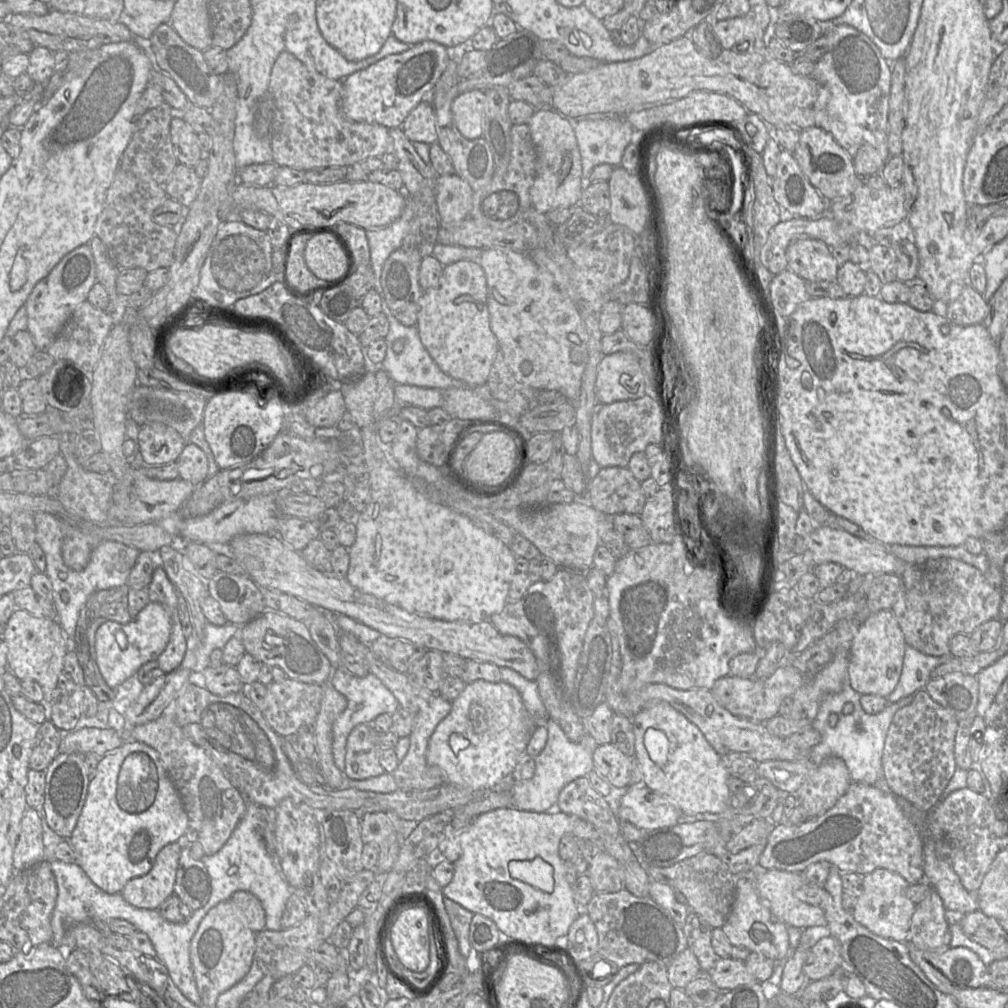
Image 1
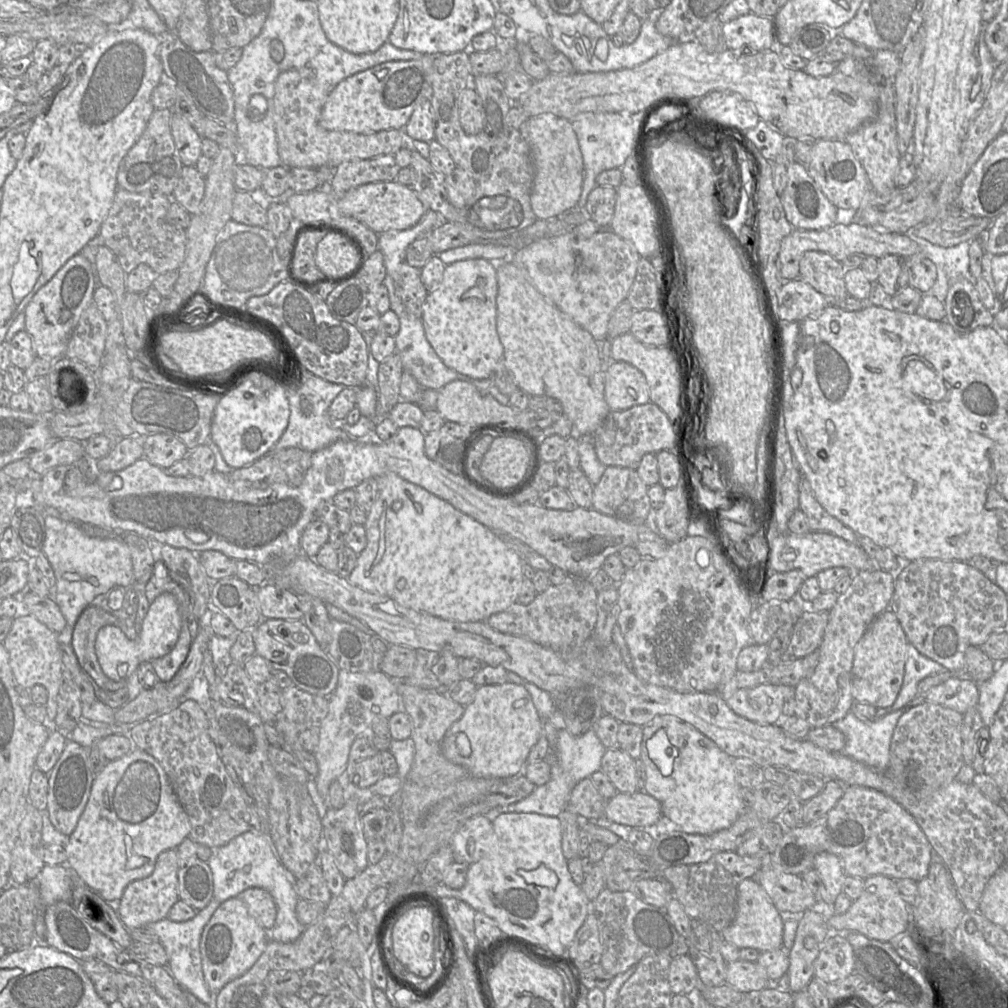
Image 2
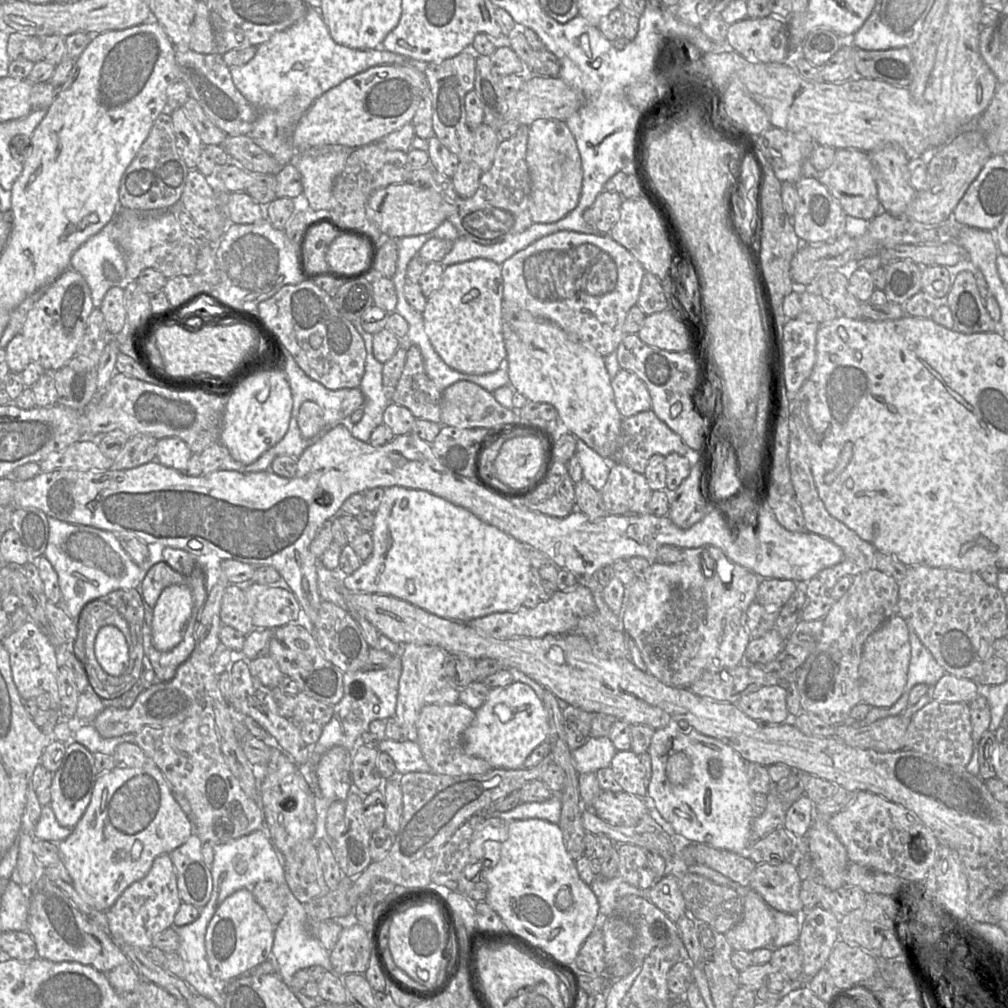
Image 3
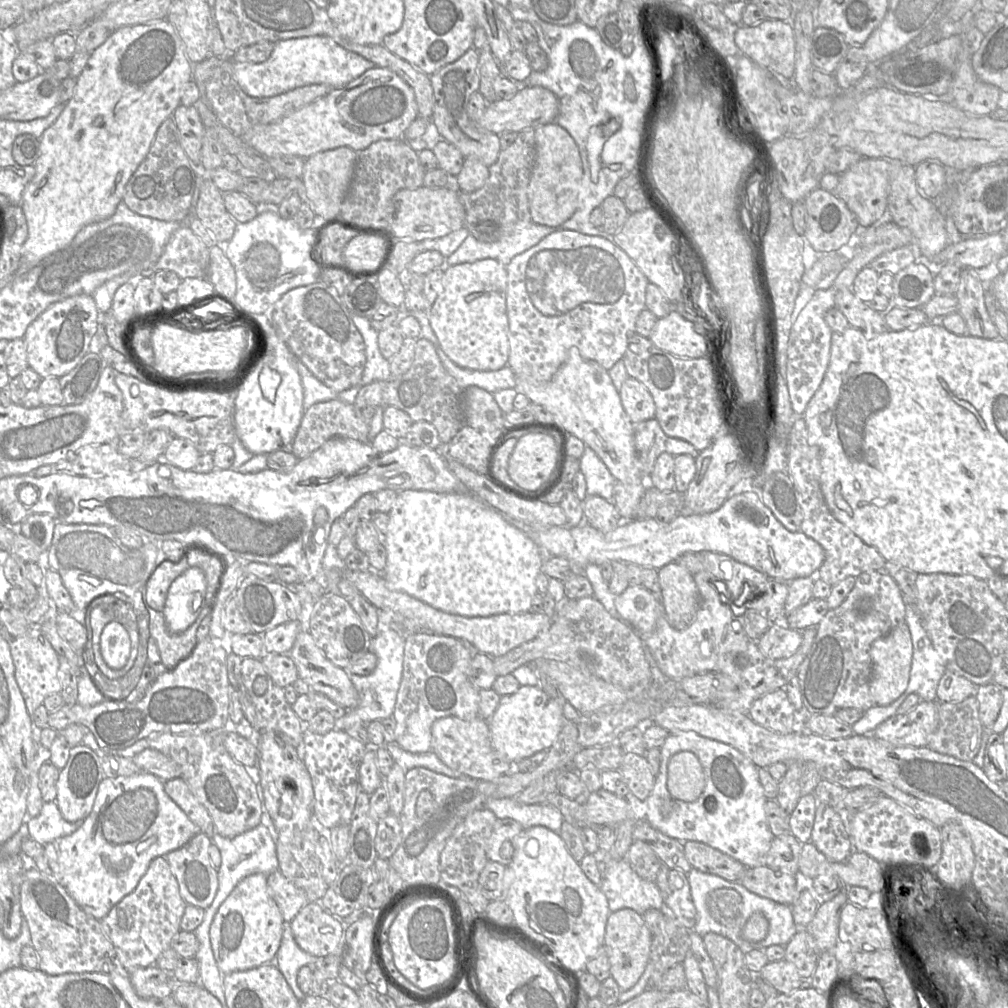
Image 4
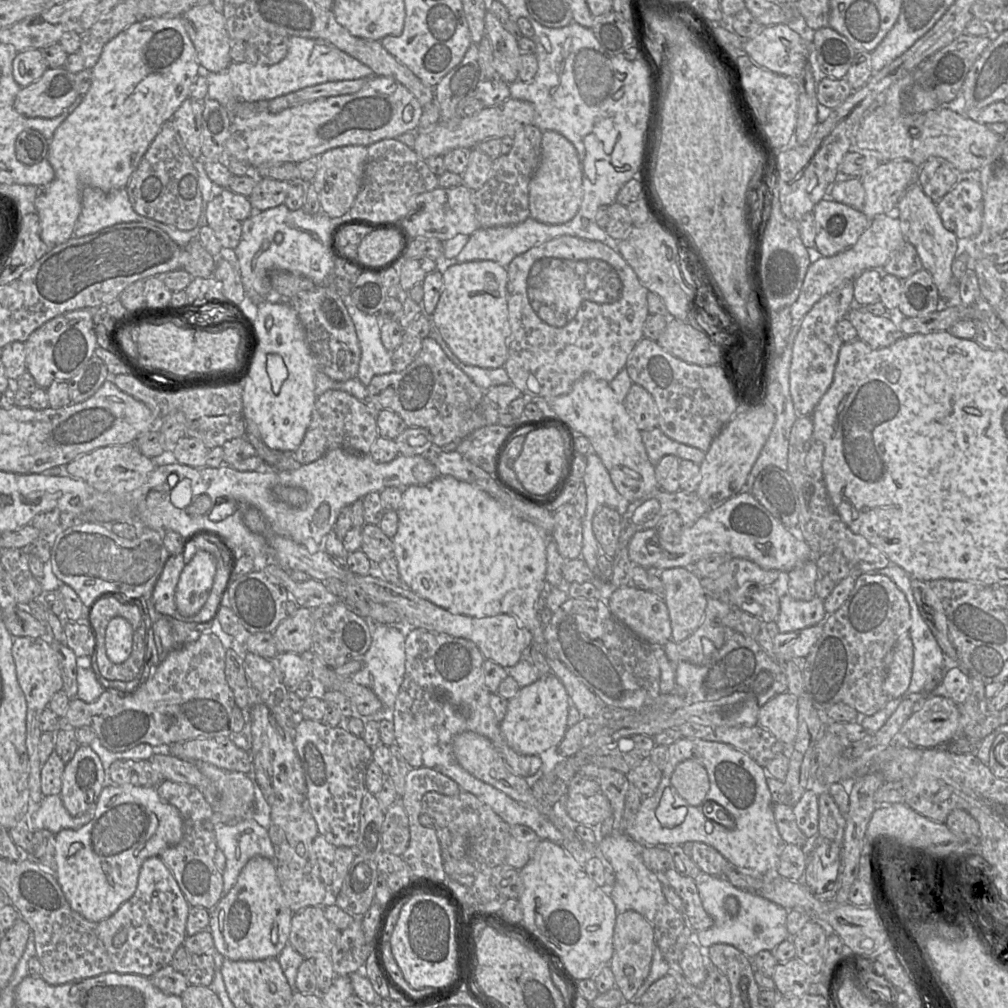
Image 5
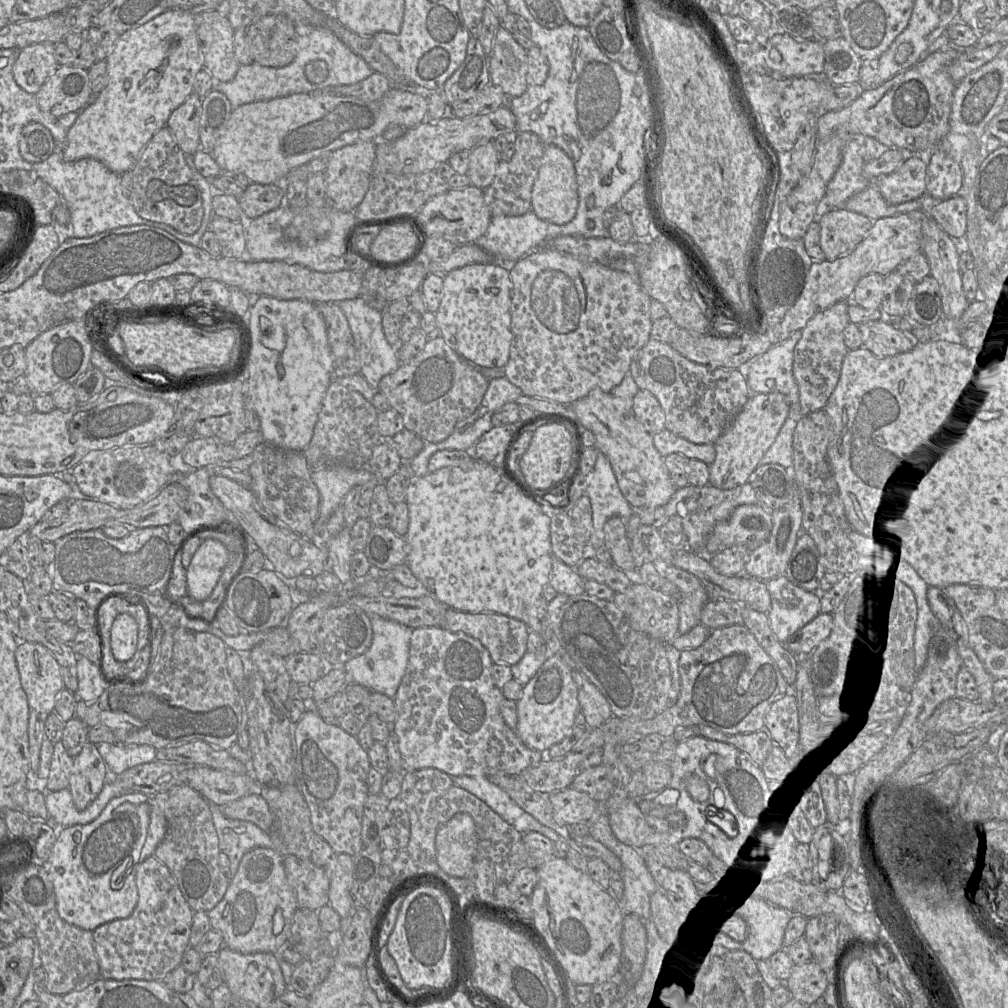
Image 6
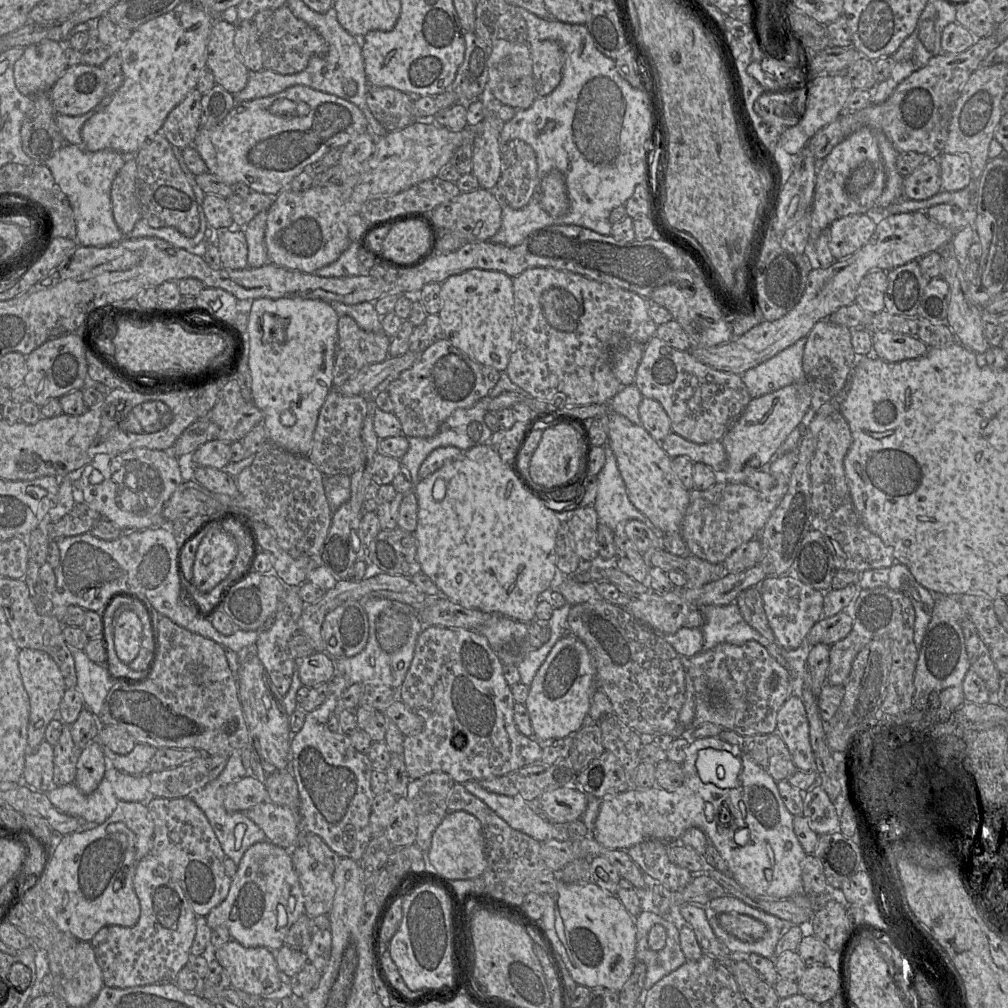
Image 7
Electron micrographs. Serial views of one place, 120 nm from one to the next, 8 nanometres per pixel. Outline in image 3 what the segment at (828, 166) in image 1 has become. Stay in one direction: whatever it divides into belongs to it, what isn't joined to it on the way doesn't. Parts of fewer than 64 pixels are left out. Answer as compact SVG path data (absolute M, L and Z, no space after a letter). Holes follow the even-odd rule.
M837 149L832 165L819 172L818 181L827 188L848 216L871 221L881 211L873 165L866 152Z

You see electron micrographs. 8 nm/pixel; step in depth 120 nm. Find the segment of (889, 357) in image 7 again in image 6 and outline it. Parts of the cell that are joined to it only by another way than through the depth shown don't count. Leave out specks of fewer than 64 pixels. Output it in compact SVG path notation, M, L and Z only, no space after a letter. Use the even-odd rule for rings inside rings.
M888 319L869 321L857 326L861 333L863 347L878 358L889 358L909 352L919 343Z

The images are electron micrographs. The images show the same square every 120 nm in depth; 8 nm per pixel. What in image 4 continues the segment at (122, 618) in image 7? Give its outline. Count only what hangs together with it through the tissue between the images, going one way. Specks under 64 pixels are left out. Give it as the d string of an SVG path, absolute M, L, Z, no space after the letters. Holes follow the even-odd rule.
M111 621L105 625L100 636L100 652L104 662L112 669L122 669L131 653L131 641L122 624Z

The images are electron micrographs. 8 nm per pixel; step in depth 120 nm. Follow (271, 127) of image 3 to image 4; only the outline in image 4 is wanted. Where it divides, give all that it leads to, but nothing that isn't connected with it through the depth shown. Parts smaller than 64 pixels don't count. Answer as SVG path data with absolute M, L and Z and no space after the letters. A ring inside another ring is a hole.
M310 36L276 42L265 62L234 62L232 70L244 93L255 98L265 98L313 84L342 88L373 67L375 65L372 62L344 49L327 36Z

